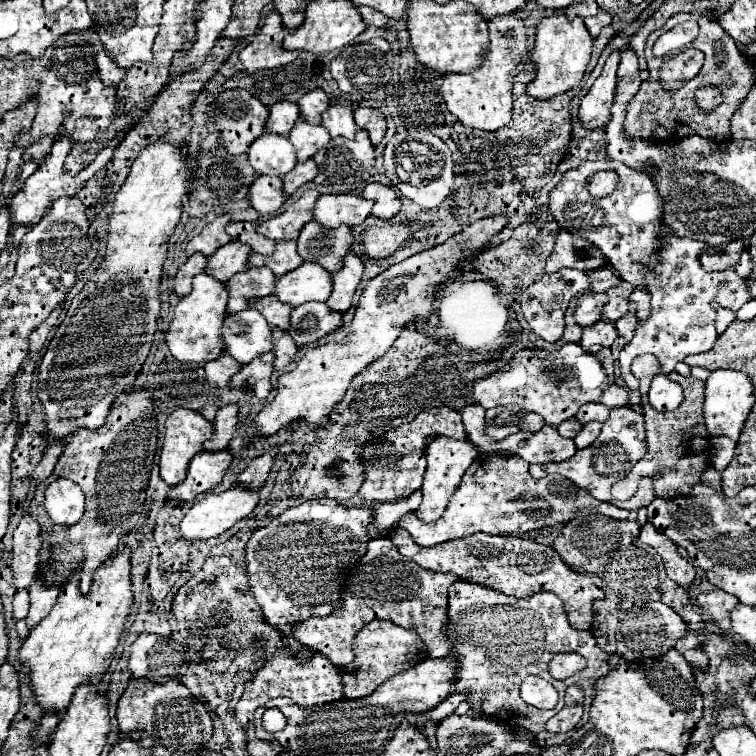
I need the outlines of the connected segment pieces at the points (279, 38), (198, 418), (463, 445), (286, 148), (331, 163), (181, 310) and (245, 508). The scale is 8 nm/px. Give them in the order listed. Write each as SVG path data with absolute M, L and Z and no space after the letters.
M269 12L263 18L261 30L253 36L253 40L239 52L239 60L243 62L249 74L267 68L279 68L283 64L293 62L299 52L283 50L283 38L287 36L287 28L281 22L279 12Z
M177 408L165 422L165 442L161 450L161 478L169 486L177 486L187 476L187 466L195 454L203 450L203 442L213 436L213 424L199 412Z
M439 436L437 440L433 440L427 448L427 472L425 472L425 482L423 482L423 502L417 508L417 516L423 522L435 522L441 518L441 514L447 508L449 498L453 496L453 492L457 490L461 476L465 474L465 470L471 466L471 462L479 456L477 448L467 440L451 440L447 436Z
M265 132L261 134L247 152L251 166L257 174L267 176L285 176L297 164L295 146L287 136Z
M357 130L355 140L347 138L333 138L323 150L319 150L313 160L319 166L319 174L313 180L315 184L321 184L327 188L329 194L353 194L359 196L363 188L367 186L367 178L371 176L371 170L375 166L375 146L367 138L367 130Z
M199 274L193 278L193 290L179 300L169 332L165 334L165 342L179 362L199 362L199 358L203 358L205 364L219 358L219 354L223 352L221 326L225 320L227 300L229 292L221 280L211 278L209 274Z
M233 486L221 494L207 494L199 500L181 520L181 534L187 540L207 540L223 534L227 528L233 528L235 522L247 518L257 506L257 490L247 490L245 486Z

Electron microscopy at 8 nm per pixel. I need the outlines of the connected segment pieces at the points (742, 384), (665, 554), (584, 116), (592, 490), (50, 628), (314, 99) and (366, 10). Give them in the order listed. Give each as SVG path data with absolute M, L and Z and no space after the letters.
M715 370L707 378L707 390L705 390L705 424L711 436L727 436L731 440L739 440L739 434L745 426L745 420L755 404L755 386L751 378L743 372L735 370Z
M645 524L641 528L639 540L657 550L657 554L665 562L665 570L667 570L667 576L671 580L675 580L683 588L689 588L693 584L693 580L695 580L695 568L691 566L689 560L685 560L679 554L677 546L671 540L667 540L663 534L659 534L655 528L651 528L651 524Z
M613 52L609 60L605 62L601 76L595 80L589 94L581 100L579 122L589 130L595 130L609 122L609 116L611 116L609 110L611 110L613 94L615 94L617 64L619 64L619 52Z
M625 406L625 408L615 408L611 410L611 416L607 418L607 422L603 424L603 430L599 434L599 438L595 440L593 446L589 446L587 450L577 450L577 454L573 458L569 458L567 462L559 462L559 464L529 464L529 472L533 478L543 478L545 474L561 474L565 478L569 478L571 482L575 482L577 486L589 490L589 494L597 500L603 502L611 502L619 508L625 510L639 510L641 506L649 506L649 502L653 500L653 488L649 480L643 480L639 484L639 492L627 500L627 502L617 502L611 496L611 486L619 480L625 478L625 474L631 472L631 468L647 454L647 442L645 442L645 422L643 422L643 414Z
M129 548L113 552L107 562L95 570L93 586L87 594L79 592L79 572L75 572L67 586L61 588L57 604L23 642L19 656L21 662L31 668L31 684L39 706L45 706L45 710L63 712L81 682L99 682L107 672L133 606L129 560Z
M315 88L311 92L307 92L301 100L299 100L299 108L301 108L301 118L309 124L321 124L321 114L323 110L329 106L329 98L321 88Z
M358 6L357 9L361 12L361 16L363 16L363 20L365 20L367 26L382 27L389 20L384 14L375 11L368 6Z

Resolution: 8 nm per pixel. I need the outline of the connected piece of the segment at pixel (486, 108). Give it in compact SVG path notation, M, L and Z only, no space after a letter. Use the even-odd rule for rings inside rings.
M505 14L505 16L491 18L489 20L489 38L491 38L491 42L487 46L487 52L485 52L485 58L483 58L481 66L471 74L447 74L447 76L443 76L441 94L445 98L445 104L447 104L449 112L463 126L495 132L511 120L513 78L523 70L523 60L527 60L529 50L527 50L525 24L517 14ZM509 26L515 26L517 40L509 38L505 34L509 30Z

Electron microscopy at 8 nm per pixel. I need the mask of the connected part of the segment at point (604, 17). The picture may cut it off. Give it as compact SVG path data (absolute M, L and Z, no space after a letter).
M601 10L597 16L589 16L589 18L585 18L585 26L587 26L587 30L591 32L593 38L597 38L599 32L601 32L601 28L609 26L611 22L613 22L613 16L611 16L611 14L603 14L603 10Z

